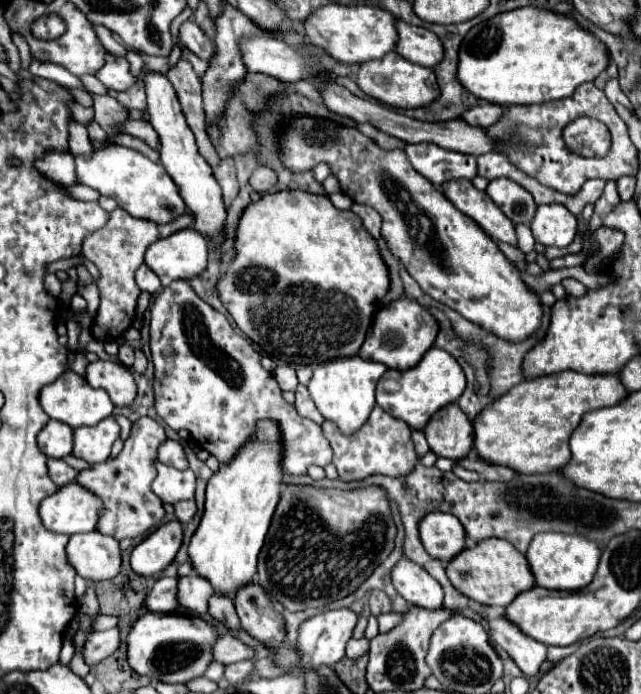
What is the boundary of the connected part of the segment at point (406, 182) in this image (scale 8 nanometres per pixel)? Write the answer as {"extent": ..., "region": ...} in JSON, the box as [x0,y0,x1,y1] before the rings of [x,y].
{"extent":[282,116,544,342],"region":[[[302,116],[290,120],[288,128],[284,130],[282,160],[294,172],[312,170],[316,164],[328,162],[334,170],[334,176],[338,176],[342,184],[342,192],[348,194],[354,202],[372,206],[382,216],[382,236],[388,240],[388,246],[406,266],[410,276],[420,284],[420,288],[434,300],[450,306],[466,320],[482,326],[484,330],[490,330],[490,334],[506,338],[508,342],[522,342],[522,338],[528,338],[540,328],[544,312],[538,292],[524,284],[518,268],[502,254],[498,244],[486,232],[482,232],[472,218],[466,218],[466,214],[458,212],[454,204],[444,198],[440,188],[422,178],[410,166],[402,150],[386,152],[356,128],[338,126],[332,120]]]}

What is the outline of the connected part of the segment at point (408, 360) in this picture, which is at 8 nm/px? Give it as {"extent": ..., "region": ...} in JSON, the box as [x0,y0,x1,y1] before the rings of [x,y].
{"extent":[358,298,438,372],"region":[[[400,298],[400,300],[394,300],[388,308],[382,308],[376,312],[372,330],[368,332],[358,356],[364,360],[380,362],[390,370],[404,372],[414,368],[422,360],[426,350],[434,344],[436,334],[438,334],[438,322],[434,320],[434,316],[418,302]]]}

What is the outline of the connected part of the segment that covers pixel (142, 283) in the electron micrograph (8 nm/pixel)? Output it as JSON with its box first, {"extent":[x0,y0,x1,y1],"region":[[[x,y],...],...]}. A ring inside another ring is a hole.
{"extent":[136,264,162,294],"region":[[[142,264],[142,266],[136,270],[136,284],[138,284],[140,290],[146,290],[146,292],[150,292],[150,294],[158,294],[158,292],[162,290],[158,276],[156,276],[146,264]]]}

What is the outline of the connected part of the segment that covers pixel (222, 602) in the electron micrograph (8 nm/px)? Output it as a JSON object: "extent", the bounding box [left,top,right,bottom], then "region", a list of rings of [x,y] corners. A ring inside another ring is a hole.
{"extent":[208,594,240,628],"region":[[[214,594],[214,596],[210,598],[208,612],[210,612],[218,622],[228,624],[230,628],[240,628],[240,622],[238,622],[236,610],[234,610],[232,598],[222,598],[222,594]]]}

